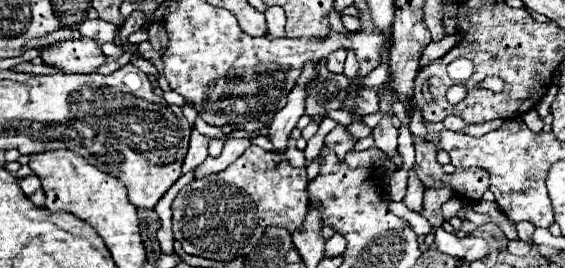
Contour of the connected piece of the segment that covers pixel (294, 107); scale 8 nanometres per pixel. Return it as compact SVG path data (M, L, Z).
M307 63L305 71L297 79L297 85L293 87L293 91L287 97L287 105L281 111L277 111L277 115L273 117L273 121L269 125L269 133L267 133L267 137L273 145L273 153L285 153L289 135L295 129L295 123L299 121L299 117L303 115L303 109L305 109L305 83L309 79L313 79L313 75L317 75L315 63Z

